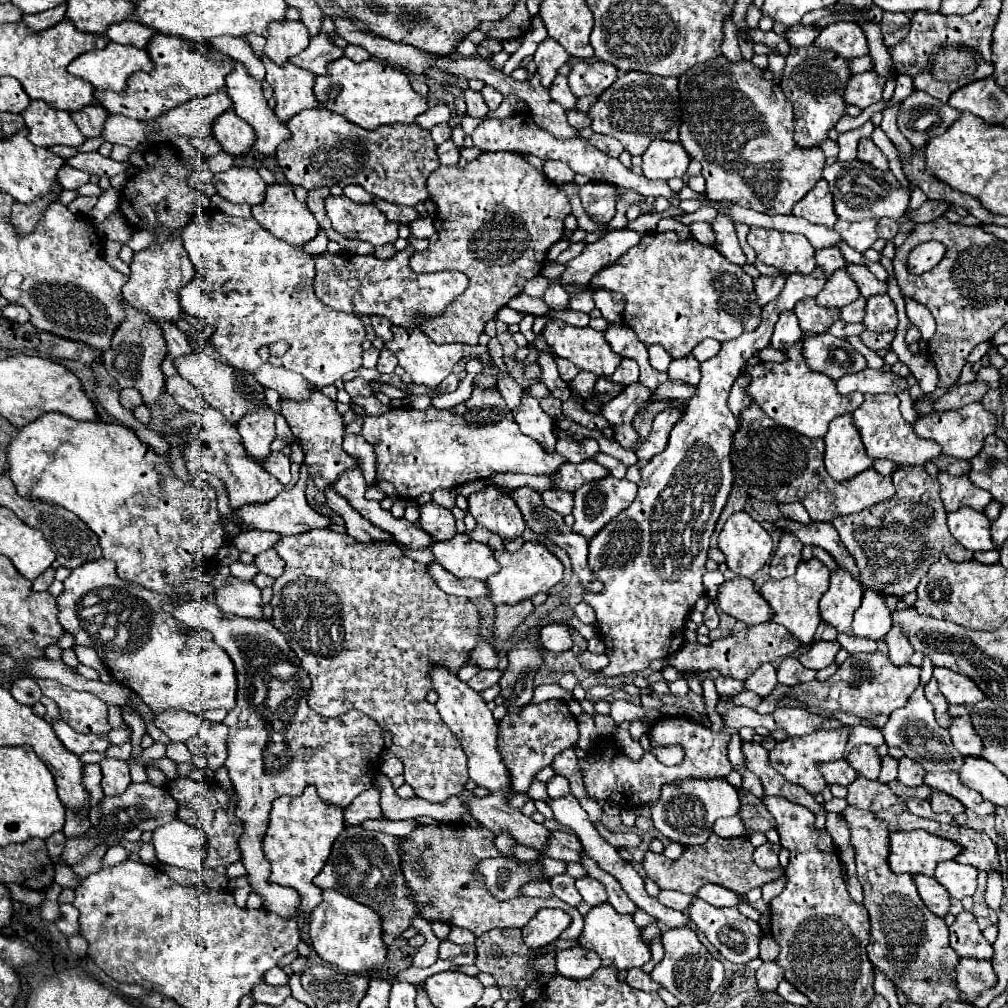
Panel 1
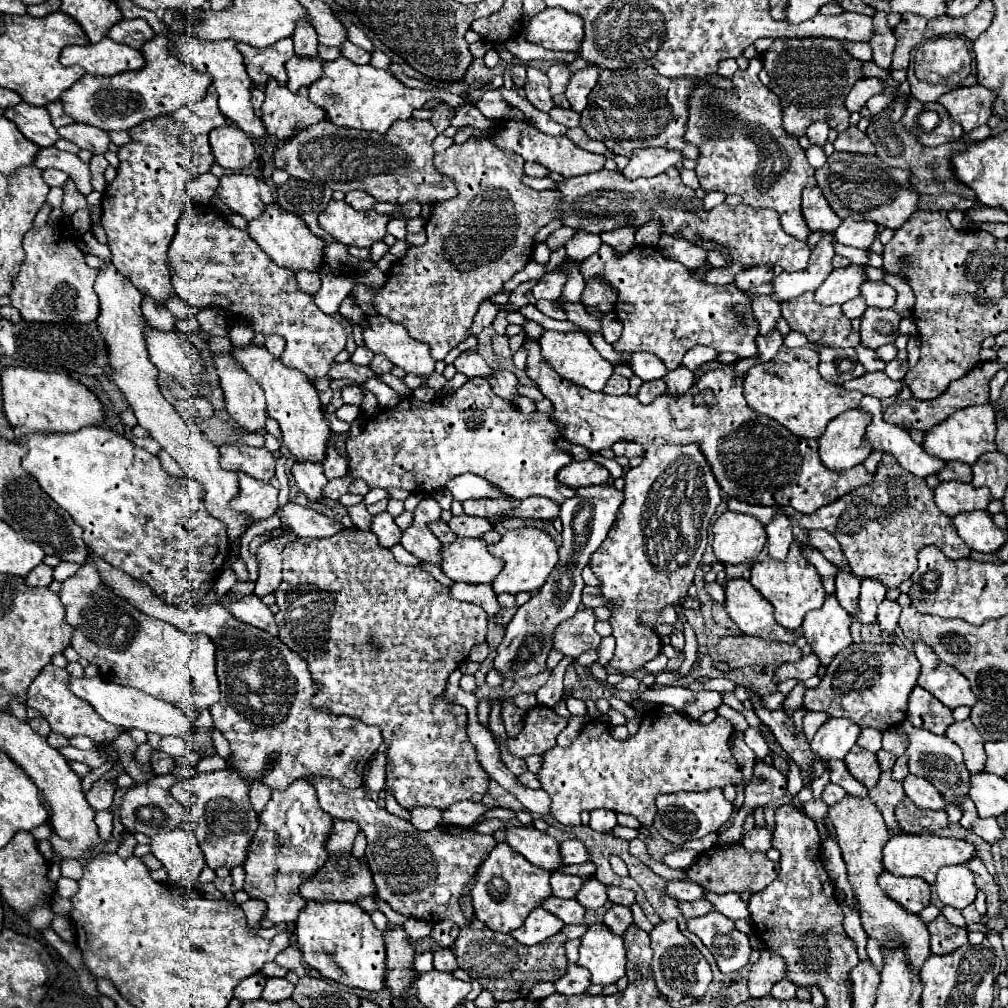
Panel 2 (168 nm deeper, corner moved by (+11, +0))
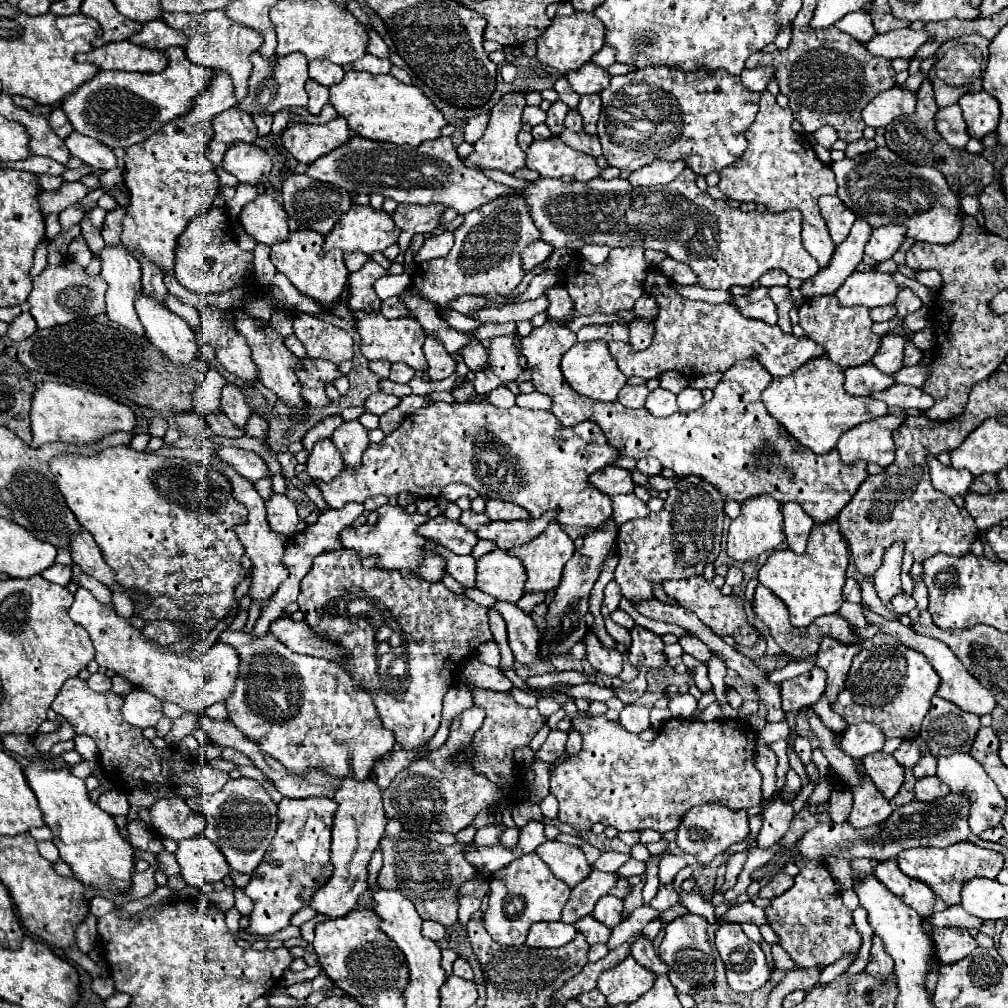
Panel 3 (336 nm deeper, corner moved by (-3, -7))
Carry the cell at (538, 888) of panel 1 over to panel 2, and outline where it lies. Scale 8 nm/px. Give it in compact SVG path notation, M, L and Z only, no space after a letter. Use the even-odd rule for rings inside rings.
M548 897L542 901L542 907L550 911L552 915L560 917L564 923L584 923L584 907L578 905L576 899L558 899L558 897Z

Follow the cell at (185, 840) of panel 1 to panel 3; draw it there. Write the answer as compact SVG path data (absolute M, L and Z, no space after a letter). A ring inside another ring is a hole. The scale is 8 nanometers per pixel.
M206 836L178 842L176 860L182 868L184 882L196 888L214 884L232 872L224 860L224 854Z

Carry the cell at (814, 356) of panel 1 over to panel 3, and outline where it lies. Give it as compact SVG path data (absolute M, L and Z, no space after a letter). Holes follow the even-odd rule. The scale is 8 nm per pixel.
M870 362L848 368L844 374L846 374L844 390L850 396L870 396L872 392L886 390L894 384L894 380L890 376L884 376L882 372L878 372L878 368Z

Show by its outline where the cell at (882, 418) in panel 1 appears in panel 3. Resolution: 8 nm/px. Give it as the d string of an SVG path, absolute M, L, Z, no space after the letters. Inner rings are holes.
M928 456L928 466L930 466L930 478L932 484L938 492L954 498L954 496L966 496L970 492L970 484L974 476L968 470L956 470L948 468L938 462L938 458Z

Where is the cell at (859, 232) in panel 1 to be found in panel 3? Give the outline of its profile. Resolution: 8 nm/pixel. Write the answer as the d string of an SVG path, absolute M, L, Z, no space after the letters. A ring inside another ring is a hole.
M890 224L890 226L876 228L872 230L870 242L866 244L866 254L872 256L876 262L884 262L894 256L894 252L902 246L904 238L906 238L904 226Z

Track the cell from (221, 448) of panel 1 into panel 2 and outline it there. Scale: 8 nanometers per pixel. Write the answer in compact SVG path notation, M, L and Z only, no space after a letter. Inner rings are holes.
M238 473L238 497L230 501L230 507L236 513L246 513L248 517L266 519L276 513L278 507L278 489L270 483L258 481L246 473Z

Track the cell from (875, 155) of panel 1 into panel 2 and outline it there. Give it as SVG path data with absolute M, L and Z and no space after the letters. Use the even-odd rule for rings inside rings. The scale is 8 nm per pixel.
M850 125L846 131L838 133L836 141L832 143L836 151L850 151L850 153L862 153L862 155L870 155L876 153L874 145L870 145L870 139L866 137L866 133L862 133L858 127Z

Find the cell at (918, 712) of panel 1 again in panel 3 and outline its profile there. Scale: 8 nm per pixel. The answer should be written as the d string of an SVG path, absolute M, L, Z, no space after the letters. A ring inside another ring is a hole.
M952 754L952 756L946 756L946 758L938 758L936 776L944 784L948 784L952 792L968 794L968 798L972 802L968 824L970 824L974 834L980 834L988 828L1000 826L1000 820L1004 816L1004 808L1006 808L1006 798L1000 796L1000 790L996 788L996 784L990 780L990 776L984 772L984 768L970 754Z

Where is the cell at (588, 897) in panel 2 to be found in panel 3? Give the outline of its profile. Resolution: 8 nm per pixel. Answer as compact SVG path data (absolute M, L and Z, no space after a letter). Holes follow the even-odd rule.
M602 896L598 902L596 902L596 908L594 908L594 914L592 914L598 922L602 924L608 924L608 928L614 928L622 922L622 900L616 898L616 896Z

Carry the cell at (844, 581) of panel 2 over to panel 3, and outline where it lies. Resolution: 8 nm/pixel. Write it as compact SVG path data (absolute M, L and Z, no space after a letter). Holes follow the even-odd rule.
M864 608L864 616L866 616L868 622L878 624L880 630L886 632L888 636L894 636L896 640L900 640L906 648L912 648L912 650L916 650L916 652L922 652L922 654L928 658L928 662L932 664L932 668L934 668L934 670L938 672L938 676L942 678L942 684L940 684L940 688L938 688L938 696L940 696L940 698L950 700L950 702L954 702L956 706L960 706L962 710L974 712L974 714L978 714L978 716L990 714L990 712L994 710L994 706L996 706L994 696L964 668L964 664L952 654L950 648L946 648L946 644L942 644L940 640L934 640L934 638L920 636L920 634L914 632L914 628L908 628L908 626L904 626L902 622L890 622L890 620L886 620L886 618L882 618L882 616L876 616L870 608Z

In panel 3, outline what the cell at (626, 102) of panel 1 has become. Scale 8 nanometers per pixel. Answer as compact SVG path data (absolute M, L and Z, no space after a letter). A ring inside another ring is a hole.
M664 66L632 70L626 76L612 76L610 86L600 92L600 98L602 112L598 120L598 138L608 166L634 172L654 160L684 160L698 176L720 172L742 156L748 148L744 134L752 124L760 102L760 94L748 90L740 76L728 76L728 72L708 72L706 68L700 72L680 72L678 68Z

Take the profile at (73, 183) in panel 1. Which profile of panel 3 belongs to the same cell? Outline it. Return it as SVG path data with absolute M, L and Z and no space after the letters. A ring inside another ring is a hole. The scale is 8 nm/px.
M38 174L38 184L42 190L58 190L62 186L62 180L58 176L48 176L48 174Z

